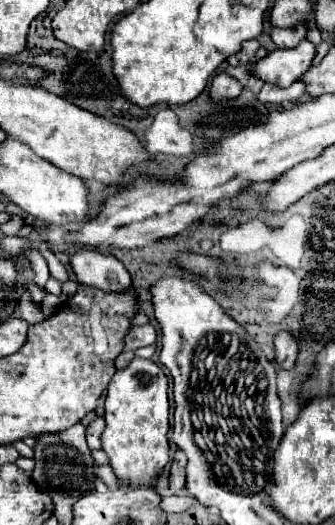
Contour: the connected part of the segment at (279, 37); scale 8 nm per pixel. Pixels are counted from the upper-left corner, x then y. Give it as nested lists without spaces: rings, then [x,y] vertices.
[[[304,23],[296,25],[296,27],[290,27],[290,29],[272,29],[272,33],[270,33],[270,39],[274,41],[274,45],[278,49],[292,49],[304,37],[306,37],[306,25]]]

